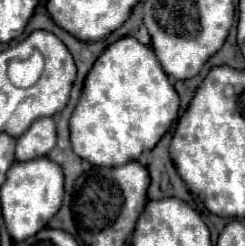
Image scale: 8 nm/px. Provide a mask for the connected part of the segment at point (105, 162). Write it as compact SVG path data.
M125 36L107 46L105 52L95 60L85 82L87 82L87 96L83 86L79 104L71 116L71 144L73 152L93 166L113 168L127 164L129 160L137 160L141 152L155 148L155 144L161 140L161 136L169 130L169 126L177 118L179 96L171 86L167 74L163 72L153 48L141 44L131 36Z

